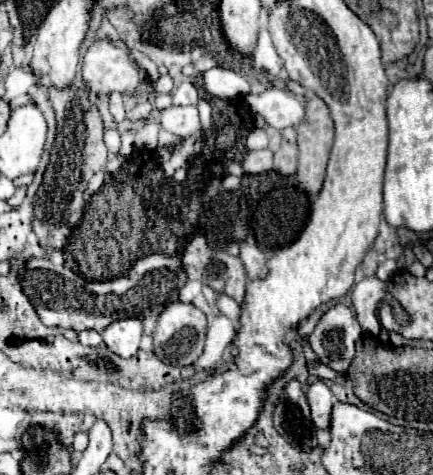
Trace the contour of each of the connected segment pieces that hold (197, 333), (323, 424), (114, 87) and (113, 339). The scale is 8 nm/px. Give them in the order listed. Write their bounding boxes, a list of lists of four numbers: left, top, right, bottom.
[[152,302,206,366],[306,380,334,430],[82,40,144,96],[102,318,142,358]]

